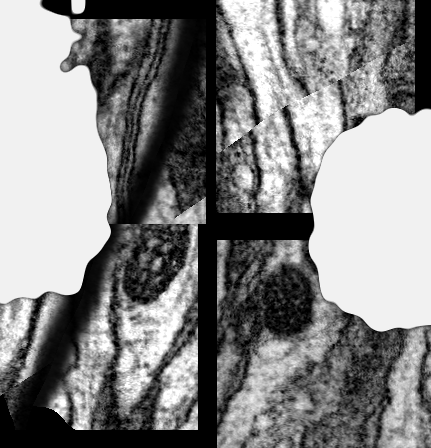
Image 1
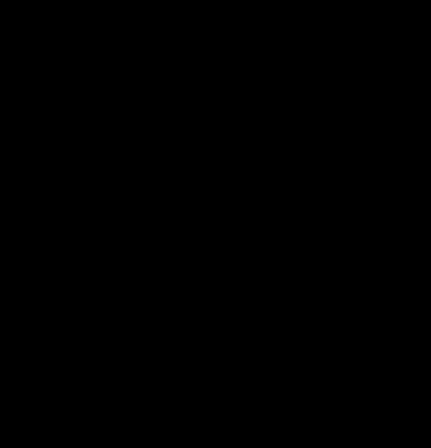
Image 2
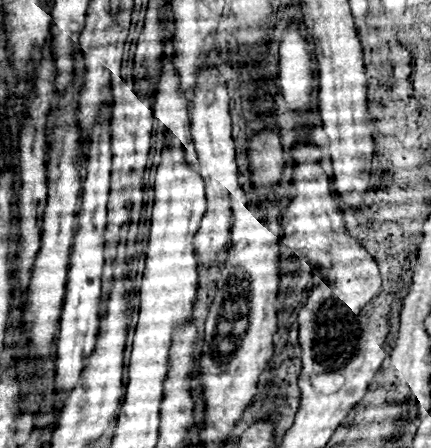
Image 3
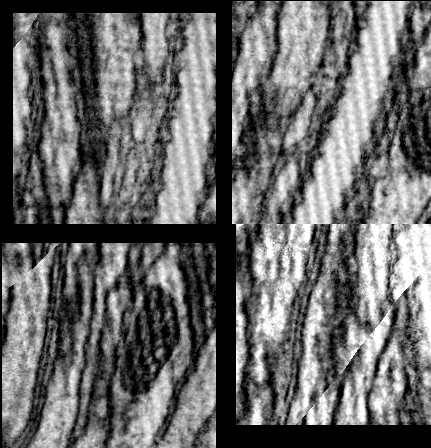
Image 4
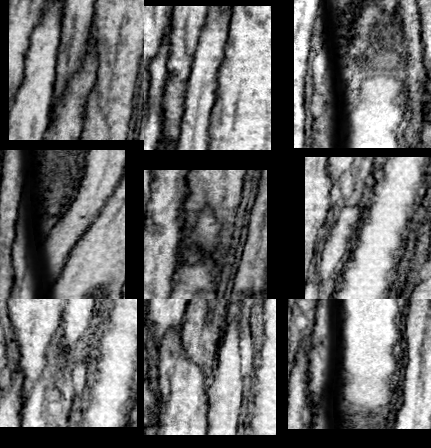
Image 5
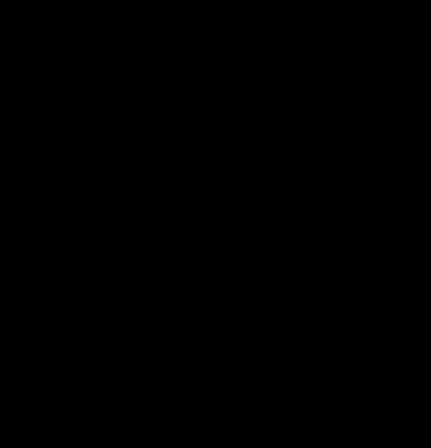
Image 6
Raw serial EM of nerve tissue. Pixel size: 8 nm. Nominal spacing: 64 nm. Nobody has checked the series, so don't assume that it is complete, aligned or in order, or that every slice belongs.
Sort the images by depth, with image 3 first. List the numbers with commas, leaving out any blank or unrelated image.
3, 1, 4, 5

